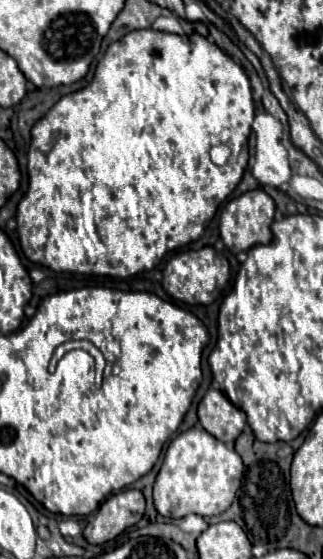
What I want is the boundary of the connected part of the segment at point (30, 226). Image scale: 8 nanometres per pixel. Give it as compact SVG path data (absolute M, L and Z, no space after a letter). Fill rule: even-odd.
M153 28L135 30L113 42L103 60L97 64L95 78L87 86L87 90L77 90L63 96L31 130L31 148L29 148L29 190L17 206L17 232L23 254L41 266L47 266L55 272L77 272L77 274L97 274L97 276L113 276L113 278L129 278L143 270L153 270L165 254L199 240L205 232L205 226L215 216L219 204L229 198L229 194L237 188L247 168L249 146L247 138L251 132L251 122L255 118L255 102L253 90L245 70L235 64L219 46L203 38L201 34L179 36L167 34ZM215 144L229 144L233 150L225 168L215 168L209 158L209 150Z

